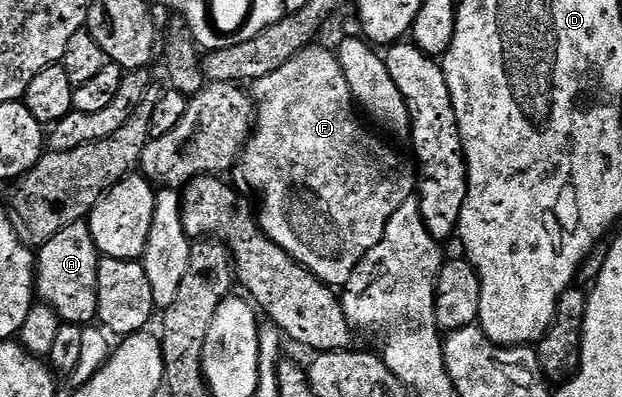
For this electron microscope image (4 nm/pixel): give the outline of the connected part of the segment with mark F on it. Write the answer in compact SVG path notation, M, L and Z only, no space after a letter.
M312 43L307 48L296 53L282 67L270 72L264 78L258 78L251 82L250 93L258 106L258 116L254 121L254 132L249 136L242 152L238 158L238 170L244 176L244 181L252 189L260 192L260 209L258 205L258 224L265 235L278 247L282 247L299 265L305 265L314 276L323 281L329 287L343 287L350 279L354 267L366 253L371 251L380 242L386 231L386 223L402 203L409 200L410 193L404 186L404 169L400 166L400 157L388 145L383 145L366 126L365 122L358 116L357 106L352 99L350 83L346 83L346 75L342 75L340 58L335 52L323 49L319 43Z

